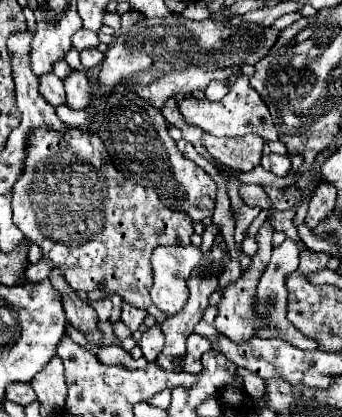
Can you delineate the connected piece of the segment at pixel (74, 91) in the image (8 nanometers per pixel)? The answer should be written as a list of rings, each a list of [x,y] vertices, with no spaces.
[[[72,70],[72,74],[64,80],[66,96],[68,96],[68,106],[74,110],[84,110],[92,104],[92,88],[84,76],[84,72]]]

